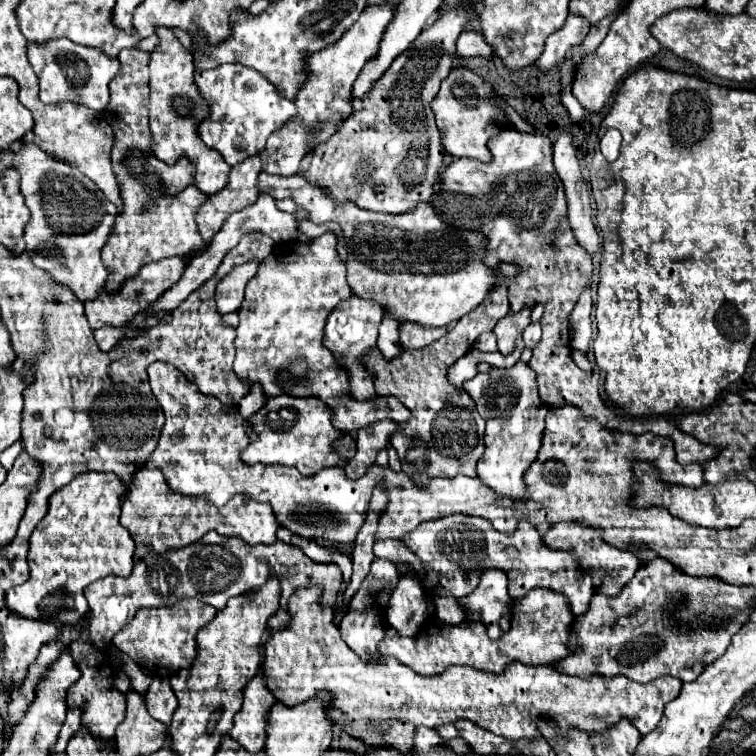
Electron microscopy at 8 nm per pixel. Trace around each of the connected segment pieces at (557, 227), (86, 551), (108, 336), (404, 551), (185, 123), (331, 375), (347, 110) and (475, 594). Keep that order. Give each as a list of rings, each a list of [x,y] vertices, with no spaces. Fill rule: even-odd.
[[[507,129],[491,137],[487,147],[491,147],[493,155],[489,165],[473,159],[455,159],[443,171],[439,197],[447,201],[431,201],[433,209],[447,225],[481,231],[485,235],[487,255],[483,263],[489,267],[497,269],[499,263],[519,265],[519,277],[507,279],[511,311],[535,307],[537,303],[545,305],[541,317],[543,335],[529,361],[537,373],[541,399],[549,407],[573,403],[585,415],[595,417],[607,427],[633,431],[635,435],[647,433],[647,421],[633,421],[633,417],[625,417],[627,421],[617,419],[617,413],[609,411],[599,395],[599,373],[579,369],[569,355],[569,315],[593,277],[593,263],[571,233],[563,183],[553,167],[553,145],[549,137],[543,131],[521,133]]]
[[[79,473],[79,477],[73,477],[71,483],[57,489],[49,499],[49,513],[45,519],[35,527],[31,539],[29,539],[29,567],[31,567],[31,579],[25,585],[13,587],[7,591],[7,607],[15,611],[21,617],[29,619],[41,619],[51,621],[55,625],[77,625],[79,617],[87,613],[87,601],[83,597],[83,589],[107,575],[119,575],[127,577],[133,569],[133,551],[135,543],[129,535],[129,531],[119,523],[119,511],[123,497],[127,493],[127,487],[119,477],[113,473]]]
[[[103,327],[103,329],[97,329],[95,331],[95,341],[97,341],[97,347],[101,351],[111,351],[117,343],[117,339],[125,333],[125,329],[111,329],[111,327]]]
[[[385,539],[385,541],[377,541],[375,543],[375,555],[377,557],[383,557],[383,559],[389,559],[394,563],[399,561],[406,561],[413,565],[413,569],[419,573],[421,579],[425,579],[425,571],[421,567],[421,561],[417,555],[413,555],[407,545],[399,539]]]
[[[157,29],[159,43],[151,53],[149,59],[149,87],[151,87],[151,111],[149,111],[149,127],[153,133],[153,153],[157,159],[165,161],[167,165],[173,165],[179,157],[187,155],[189,161],[195,165],[195,185],[205,193],[213,195],[219,193],[225,183],[231,167],[221,159],[219,153],[213,149],[207,149],[203,141],[199,141],[199,135],[195,131],[195,125],[203,121],[203,117],[209,113],[207,103],[197,91],[197,85],[193,81],[193,55],[179,43],[177,35],[167,29]]]
[[[325,233],[317,237],[313,243],[305,245],[299,241],[279,245],[271,253],[271,257],[263,259],[259,265],[257,275],[247,283],[243,305],[239,307],[239,325],[237,325],[237,357],[235,357],[235,373],[243,383],[251,385],[263,385],[263,393],[267,393],[267,399],[277,395],[291,395],[291,397],[317,397],[329,409],[333,415],[333,425],[339,431],[357,431],[361,427],[373,425],[381,419],[393,419],[397,423],[403,423],[411,417],[409,409],[395,397],[377,397],[375,401],[355,401],[347,393],[347,373],[337,365],[335,357],[329,349],[323,347],[323,325],[329,317],[329,313],[347,297],[351,297],[351,289],[345,281],[345,263],[337,255],[337,237],[333,233]],[[295,361],[307,363],[307,379],[301,381],[301,377],[295,377],[291,373],[291,365]]]
[[[367,5],[361,17],[351,25],[351,29],[347,29],[347,33],[343,33],[343,37],[337,43],[319,53],[313,53],[307,59],[309,79],[297,93],[297,115],[291,121],[287,121],[287,125],[283,125],[281,131],[269,137],[267,147],[261,153],[265,173],[295,175],[299,171],[301,159],[307,153],[311,153],[319,143],[327,141],[333,133],[337,133],[339,125],[353,113],[351,87],[355,83],[355,77],[359,77],[363,65],[367,65],[367,61],[371,61],[371,57],[375,57],[375,53],[379,51],[379,43],[393,15],[393,5]]]
[[[486,569],[480,577],[477,588],[465,599],[467,619],[481,621],[487,627],[487,635],[497,639],[509,631],[508,578],[504,571]]]

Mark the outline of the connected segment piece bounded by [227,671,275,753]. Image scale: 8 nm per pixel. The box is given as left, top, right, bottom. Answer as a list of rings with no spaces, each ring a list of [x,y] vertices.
[[[259,671],[259,675],[245,685],[243,707],[235,715],[235,723],[227,731],[227,735],[235,739],[239,745],[243,745],[243,749],[247,749],[249,753],[263,749],[263,743],[265,743],[263,729],[267,723],[265,717],[273,703],[275,703],[275,697],[271,695],[271,691],[267,691],[263,671]]]

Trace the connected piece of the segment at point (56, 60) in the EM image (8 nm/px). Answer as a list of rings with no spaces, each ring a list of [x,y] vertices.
[[[69,39],[47,41],[47,45],[27,45],[27,57],[39,77],[39,99],[43,103],[77,103],[93,111],[103,111],[109,101],[109,83],[119,71],[119,59],[107,57],[103,51],[77,45]]]

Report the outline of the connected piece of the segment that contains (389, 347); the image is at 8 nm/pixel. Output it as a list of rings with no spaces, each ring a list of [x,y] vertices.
[[[385,315],[383,321],[381,321],[377,347],[379,347],[379,351],[383,353],[385,359],[395,359],[401,353],[401,345],[399,345],[399,325],[389,315]]]

